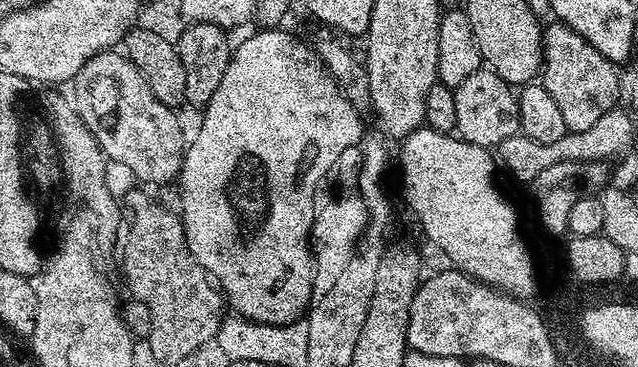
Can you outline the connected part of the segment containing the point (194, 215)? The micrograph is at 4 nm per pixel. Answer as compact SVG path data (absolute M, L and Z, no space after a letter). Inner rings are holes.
M261 30L255 36L250 36L242 45L233 49L230 61L228 62L228 70L224 70L224 79L220 81L220 86L216 89L216 94L212 94L212 98L206 103L204 111L201 113L202 125L198 128L198 133L192 136L186 149L186 157L182 159L182 174L180 177L180 185L182 184L182 208L180 207L180 215L182 217L182 225L184 226L184 234L186 235L186 241L188 242L188 250L196 258L196 262L200 266L204 266L204 270L209 276L213 276L218 287L221 288L222 294L227 305L230 304L235 313L249 320L255 320L256 322L266 324L290 324L297 321L299 317L305 313L306 309L310 307L312 303L312 297L314 293L314 257L312 255L312 249L310 247L310 228L314 224L314 209L316 207L316 189L325 181L328 170L332 170L332 166L336 162L336 158L340 158L340 154L344 154L344 150L349 148L359 147L360 141L364 135L364 129L362 129L363 117L360 115L359 109L354 108L352 103L342 92L341 87L331 76L329 70L318 59L317 54L311 48L310 44L305 39L297 40L290 32L282 32L283 30Z

